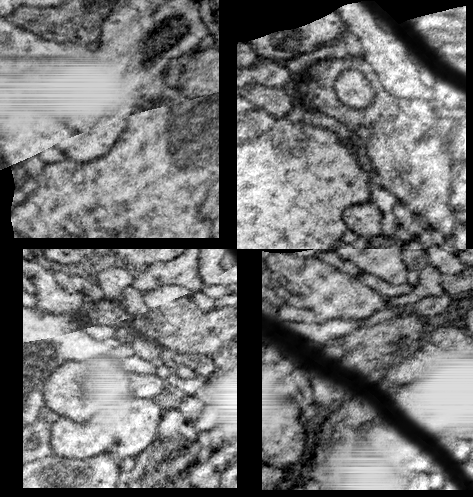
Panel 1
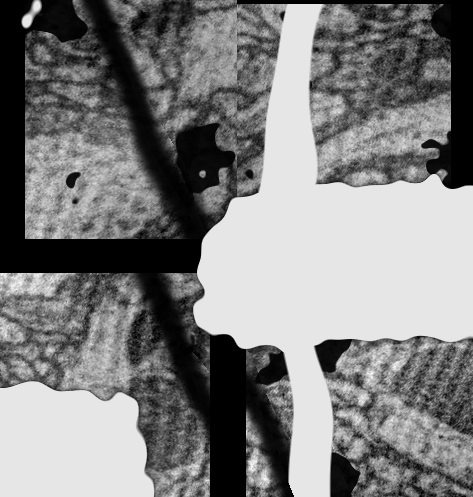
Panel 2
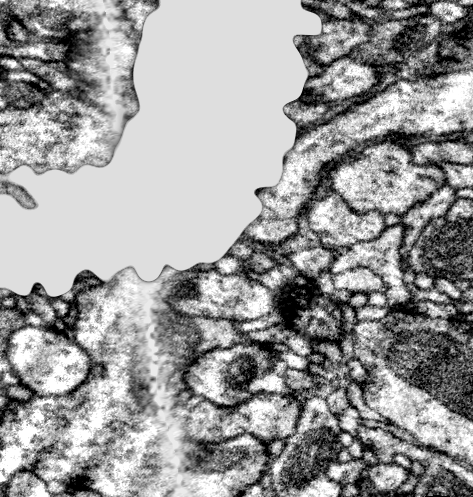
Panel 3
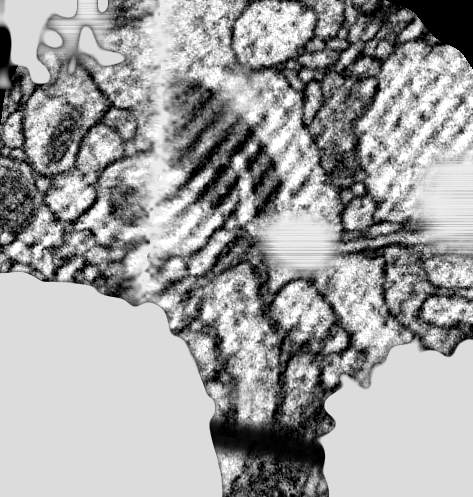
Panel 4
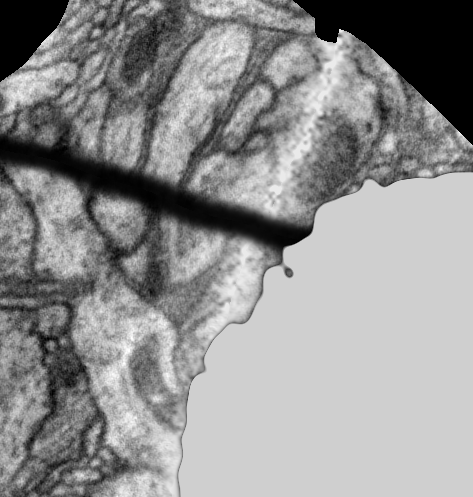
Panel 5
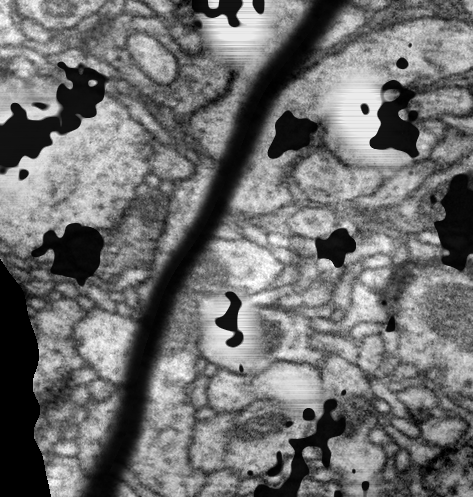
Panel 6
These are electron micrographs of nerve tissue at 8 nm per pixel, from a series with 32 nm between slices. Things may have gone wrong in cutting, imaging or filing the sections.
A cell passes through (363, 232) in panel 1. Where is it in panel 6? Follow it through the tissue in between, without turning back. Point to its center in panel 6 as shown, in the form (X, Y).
(168, 163)

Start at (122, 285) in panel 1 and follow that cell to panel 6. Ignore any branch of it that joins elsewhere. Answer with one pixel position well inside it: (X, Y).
(310, 223)

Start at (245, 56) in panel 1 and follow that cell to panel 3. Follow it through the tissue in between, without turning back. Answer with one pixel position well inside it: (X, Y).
(15, 29)

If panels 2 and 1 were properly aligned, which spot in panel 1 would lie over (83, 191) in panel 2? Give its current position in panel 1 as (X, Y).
(272, 204)

